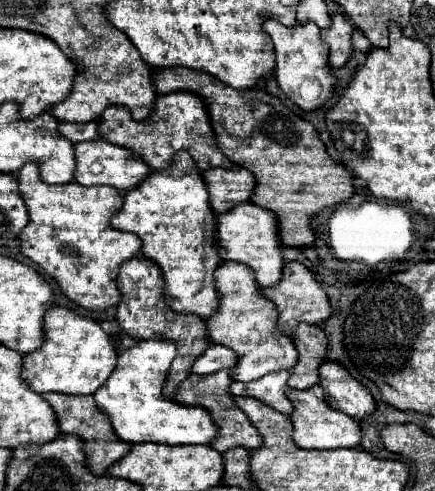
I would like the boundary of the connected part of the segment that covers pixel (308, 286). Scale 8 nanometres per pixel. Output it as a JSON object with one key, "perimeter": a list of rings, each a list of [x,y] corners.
{"perimeter":[[[297,261],[285,263],[281,281],[277,285],[273,285],[273,287],[261,287],[259,293],[263,297],[267,297],[277,307],[277,311],[279,311],[279,319],[277,319],[279,327],[277,329],[281,333],[285,333],[285,335],[295,333],[295,329],[297,329],[297,325],[301,321],[313,323],[313,325],[321,325],[331,315],[331,305],[329,305],[327,293],[323,291],[321,283],[317,283],[313,273],[303,263],[297,263]]]}

